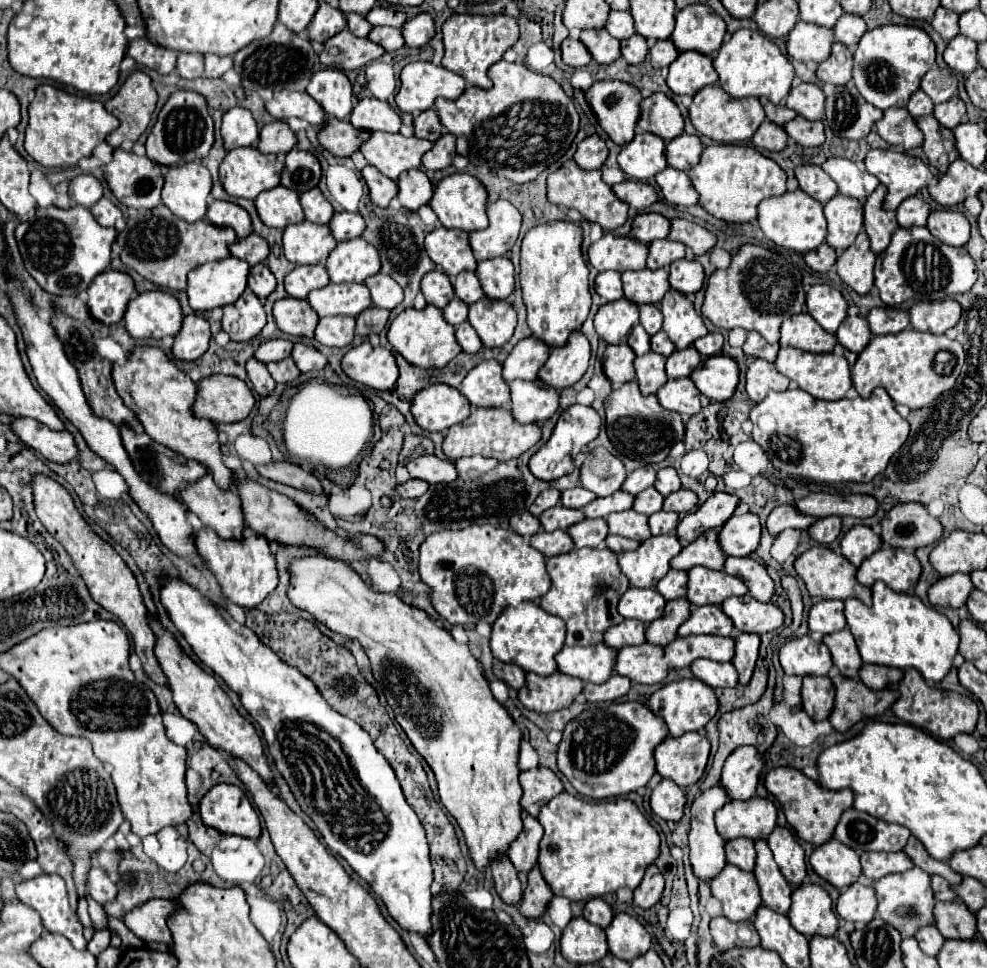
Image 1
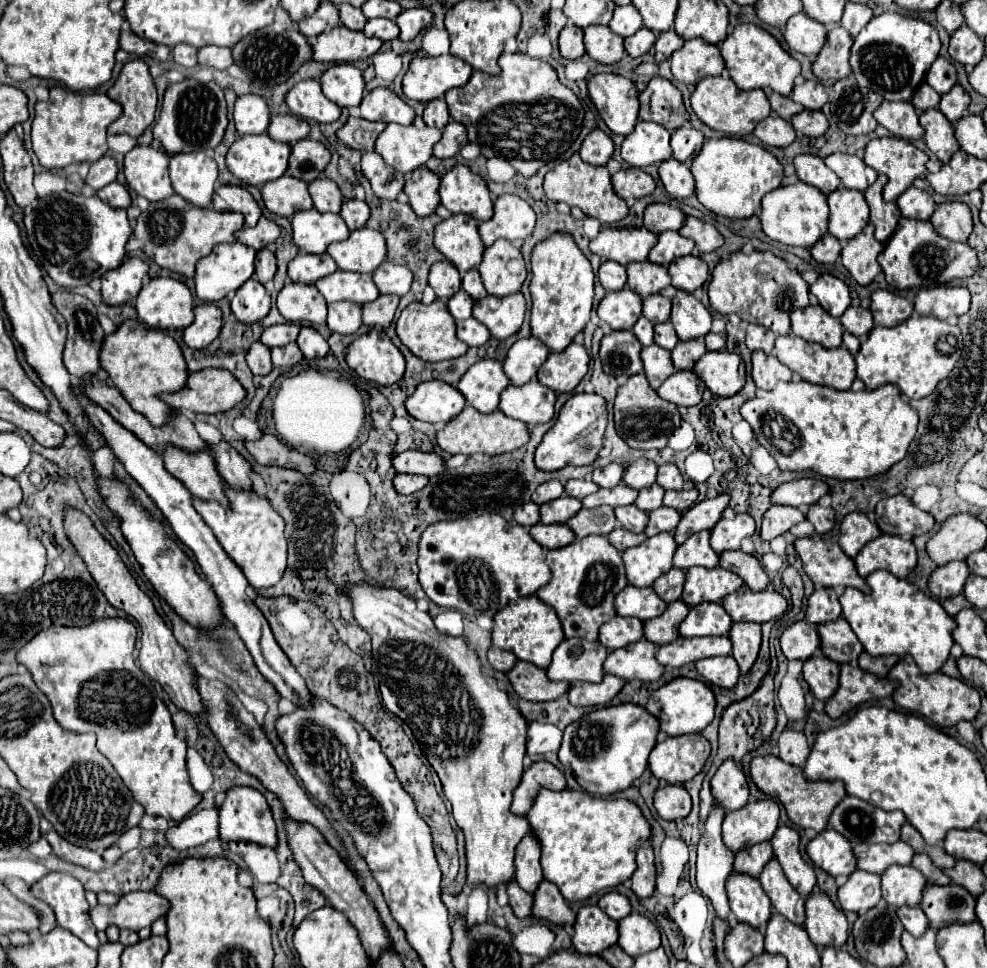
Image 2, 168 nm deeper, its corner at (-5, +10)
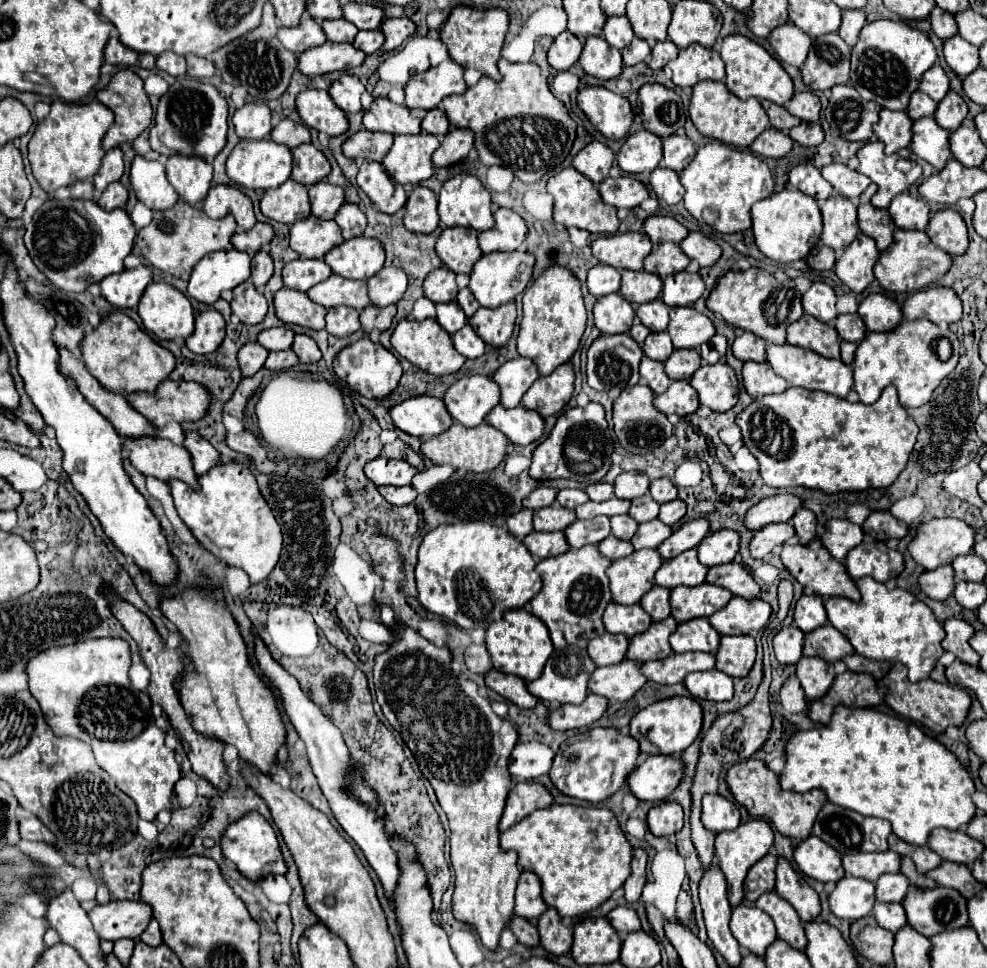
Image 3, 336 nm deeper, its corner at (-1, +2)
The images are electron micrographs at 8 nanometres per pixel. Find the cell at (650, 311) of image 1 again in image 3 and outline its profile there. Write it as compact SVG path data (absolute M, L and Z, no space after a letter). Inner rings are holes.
M657 298L655 302L641 304L637 308L637 318L651 332L663 332L663 330L667 330L667 324L669 324L669 308L667 308L667 304L663 304L661 298Z

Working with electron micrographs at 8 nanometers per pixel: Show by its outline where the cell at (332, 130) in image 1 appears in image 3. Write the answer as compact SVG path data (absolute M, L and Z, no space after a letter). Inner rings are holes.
M359 130L357 134L349 136L343 142L343 154L347 158L367 158L367 160L375 160L381 162L381 158L385 156L387 148L391 148L391 134L385 132L369 132L369 130Z

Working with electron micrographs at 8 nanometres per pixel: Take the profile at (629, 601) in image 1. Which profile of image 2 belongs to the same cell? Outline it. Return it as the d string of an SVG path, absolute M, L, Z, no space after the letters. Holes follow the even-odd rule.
M627 586L615 596L615 610L625 618L639 618L641 622L663 614L667 604L653 592L653 588Z

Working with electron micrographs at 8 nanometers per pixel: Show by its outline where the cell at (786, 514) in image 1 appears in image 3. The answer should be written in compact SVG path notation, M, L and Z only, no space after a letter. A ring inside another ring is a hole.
M777 522L777 524L767 524L763 526L755 538L751 540L751 556L753 558L763 558L767 556L777 544L787 542L789 538L795 536L795 528L789 522Z

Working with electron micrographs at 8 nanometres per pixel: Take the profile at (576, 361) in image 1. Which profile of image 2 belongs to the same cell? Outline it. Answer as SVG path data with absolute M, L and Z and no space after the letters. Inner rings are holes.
M571 342L561 354L549 354L547 362L539 368L537 380L553 392L573 392L581 378L587 374L589 356L583 344Z

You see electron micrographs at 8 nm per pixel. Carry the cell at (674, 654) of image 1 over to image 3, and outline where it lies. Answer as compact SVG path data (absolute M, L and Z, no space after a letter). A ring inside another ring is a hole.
M685 652L685 654L669 654L663 660L653 660L641 664L643 674L659 684L677 684L689 672L711 670L715 668L715 656L705 652Z

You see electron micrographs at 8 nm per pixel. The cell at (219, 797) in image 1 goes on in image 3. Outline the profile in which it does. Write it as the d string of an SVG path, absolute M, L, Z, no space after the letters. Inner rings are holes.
M247 812L235 822L231 822L221 836L221 848L223 848L225 858L235 862L239 872L247 878L261 878L265 874L285 874L287 870L281 850L279 850L277 834L259 812Z

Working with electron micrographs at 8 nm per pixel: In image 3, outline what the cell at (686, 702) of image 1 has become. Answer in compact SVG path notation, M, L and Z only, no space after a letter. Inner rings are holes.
M671 696L649 704L631 718L631 736L639 740L643 754L681 754L701 732L703 708L691 696Z

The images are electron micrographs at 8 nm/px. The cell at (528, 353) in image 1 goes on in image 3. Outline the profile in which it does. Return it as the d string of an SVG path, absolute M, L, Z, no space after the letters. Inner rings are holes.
M513 358L505 362L493 376L501 388L501 404L515 408L521 404L523 394L539 378L539 370L531 358Z

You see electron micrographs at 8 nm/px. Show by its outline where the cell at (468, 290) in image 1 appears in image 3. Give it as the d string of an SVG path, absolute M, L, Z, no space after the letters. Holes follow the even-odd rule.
M463 288L463 290L459 290L457 302L461 304L461 308L463 308L463 312L467 314L467 318L469 318L469 316L473 316L473 314L477 312L477 308L479 308L479 302L475 300L475 296L473 296L473 292L471 292L469 288Z

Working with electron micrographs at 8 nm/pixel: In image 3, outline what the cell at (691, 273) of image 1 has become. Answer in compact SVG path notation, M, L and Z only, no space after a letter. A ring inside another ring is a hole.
M677 272L665 280L663 302L667 306L691 306L705 290L703 278L699 274Z

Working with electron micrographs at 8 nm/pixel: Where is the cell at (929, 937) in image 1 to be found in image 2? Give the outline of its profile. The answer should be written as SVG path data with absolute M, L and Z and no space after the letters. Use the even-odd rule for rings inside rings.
M897 908L897 916L905 926L905 930L913 936L921 936L929 926L927 916L923 914L921 908Z

